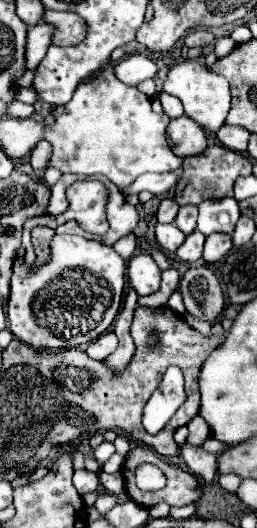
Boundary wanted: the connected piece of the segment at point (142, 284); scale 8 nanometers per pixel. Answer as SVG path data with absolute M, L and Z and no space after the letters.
M137 254L127 264L129 284L135 288L139 296L157 292L161 284L161 270L149 254Z

